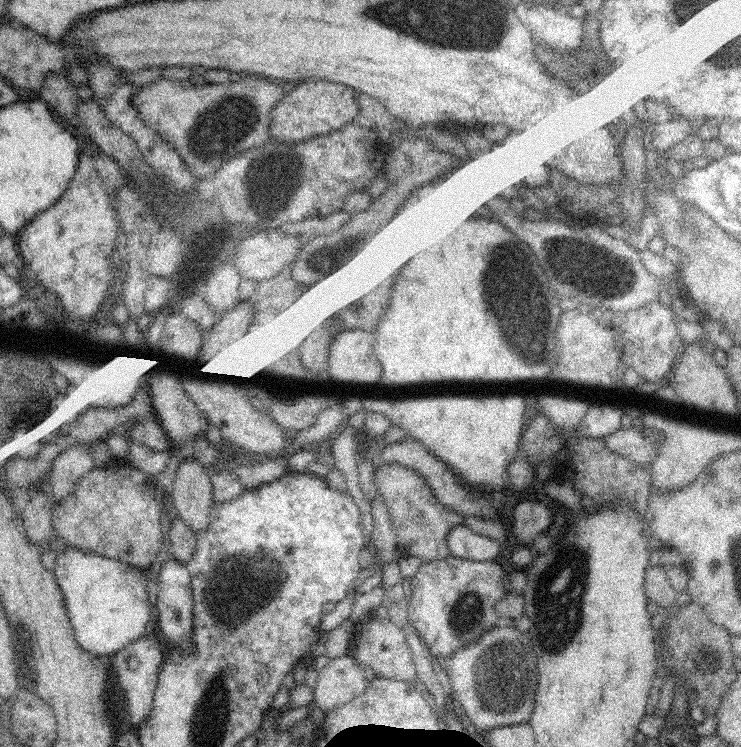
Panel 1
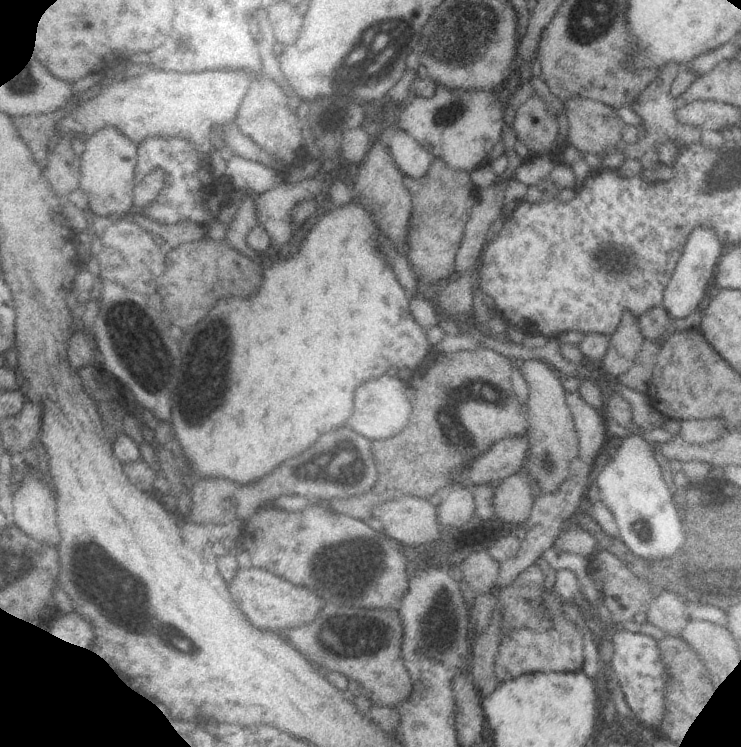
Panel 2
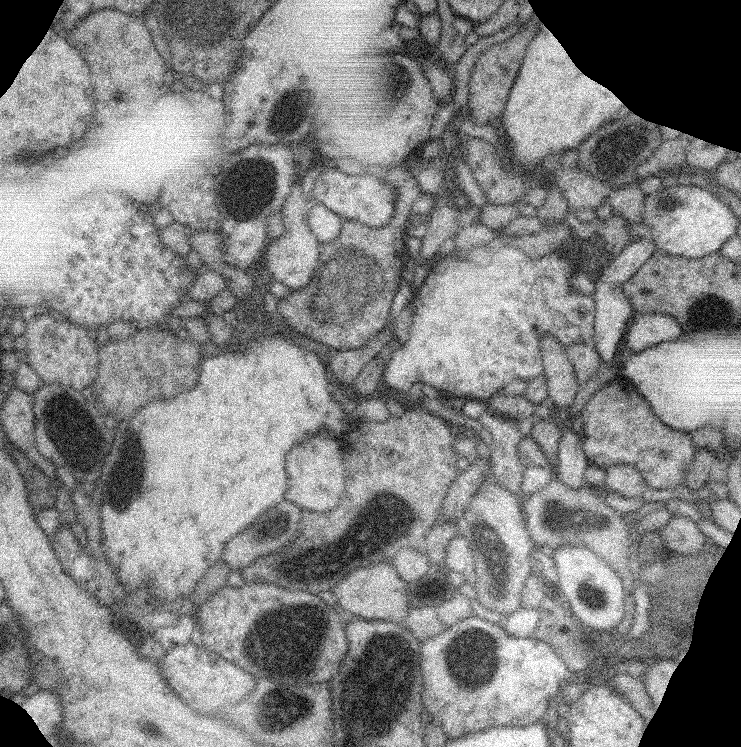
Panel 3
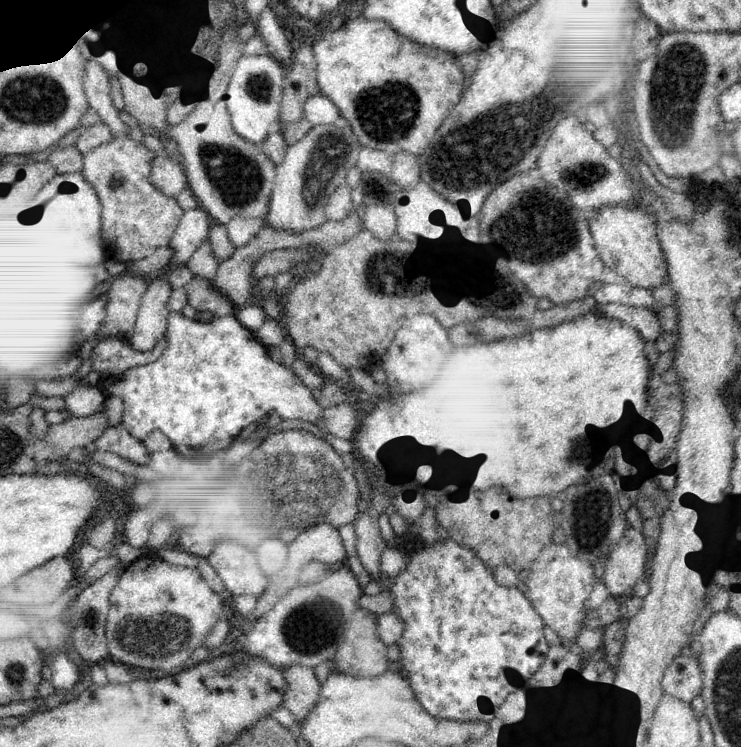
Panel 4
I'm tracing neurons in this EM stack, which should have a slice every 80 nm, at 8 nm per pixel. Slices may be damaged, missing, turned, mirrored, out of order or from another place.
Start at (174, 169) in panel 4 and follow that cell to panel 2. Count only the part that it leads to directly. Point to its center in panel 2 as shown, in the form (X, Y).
(699, 431)

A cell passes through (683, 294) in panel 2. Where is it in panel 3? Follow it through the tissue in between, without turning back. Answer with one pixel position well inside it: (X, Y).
(613, 311)

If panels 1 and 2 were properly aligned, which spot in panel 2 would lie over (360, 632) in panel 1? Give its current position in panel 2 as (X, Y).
(554, 152)

